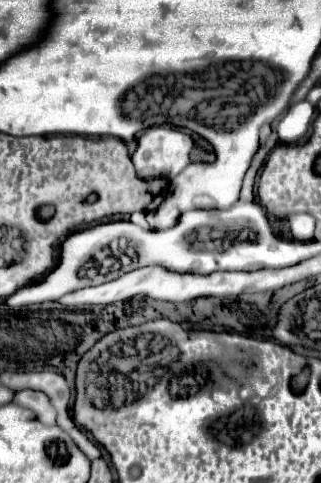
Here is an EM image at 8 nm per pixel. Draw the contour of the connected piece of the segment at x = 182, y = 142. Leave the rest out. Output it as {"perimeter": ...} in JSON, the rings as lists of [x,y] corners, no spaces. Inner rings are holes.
{"perimeter":[[[151,127],[139,141],[133,153],[133,165],[143,179],[175,177],[189,165],[193,141],[189,135],[171,127]]]}

